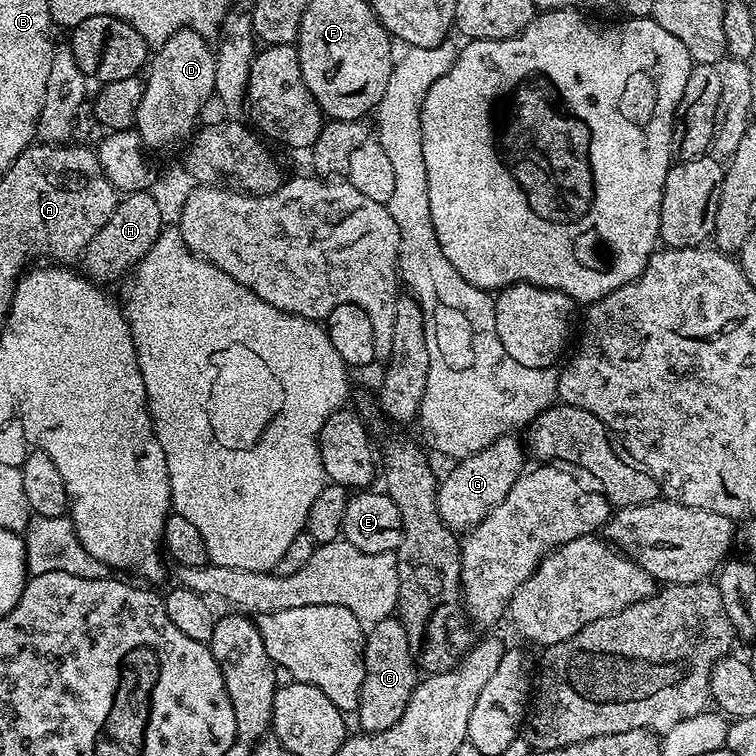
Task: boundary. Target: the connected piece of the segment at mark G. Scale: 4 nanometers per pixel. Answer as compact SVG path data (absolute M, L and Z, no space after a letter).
M509 434L498 438L490 446L486 446L482 450L473 452L464 460L453 463L452 469L439 481L436 490L436 501L438 502L438 514L442 518L442 522L446 522L446 526L451 528L457 534L467 533L478 522L482 522L482 518L486 516L489 510L494 506L498 506L498 502L502 502L502 498L506 498L506 494L510 494L510 486L525 471L524 452L526 456L526 448L516 441L515 435Z

